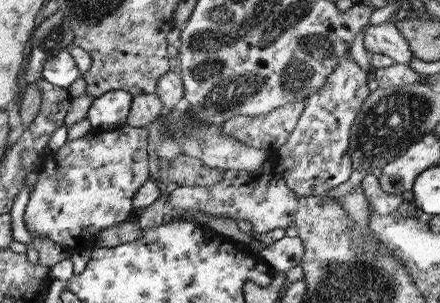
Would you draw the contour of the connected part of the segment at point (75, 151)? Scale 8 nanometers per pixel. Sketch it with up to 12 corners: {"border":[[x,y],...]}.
{"border":[[92,130],[45,160],[25,237],[68,250],[127,220],[148,130]]}

